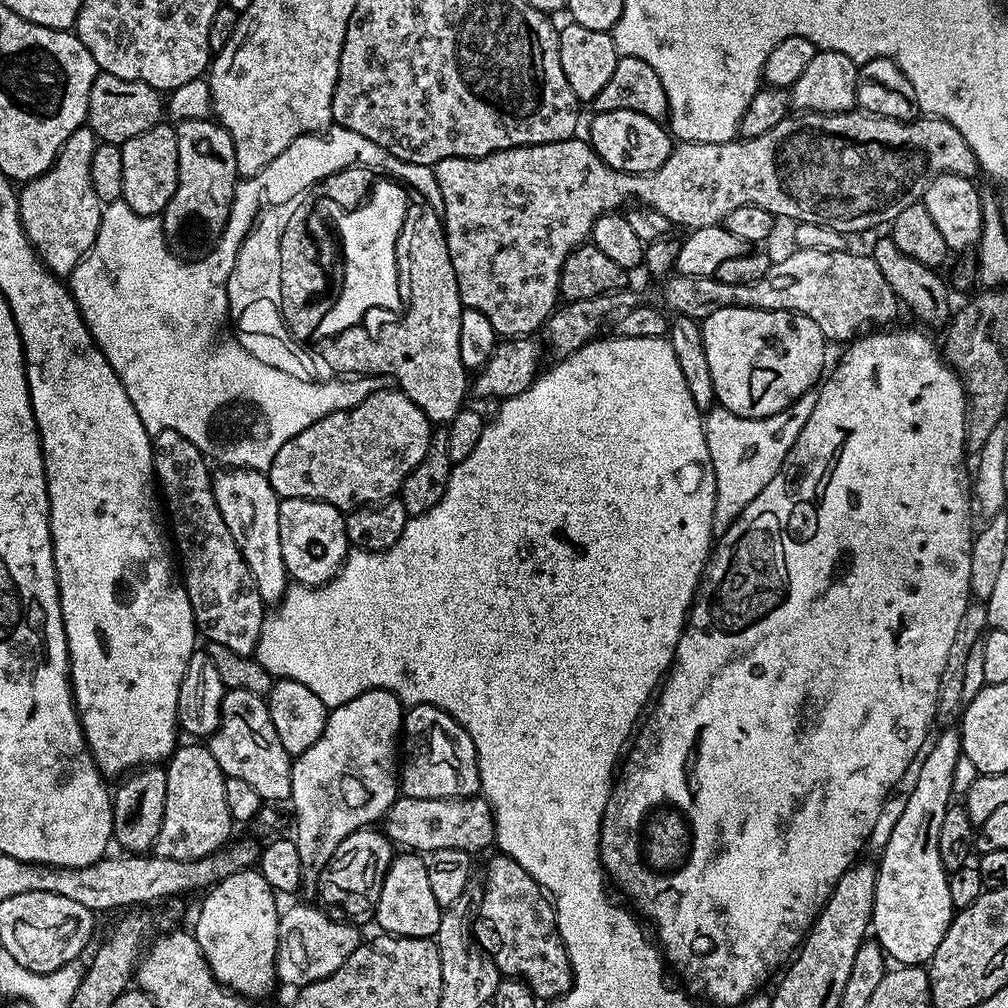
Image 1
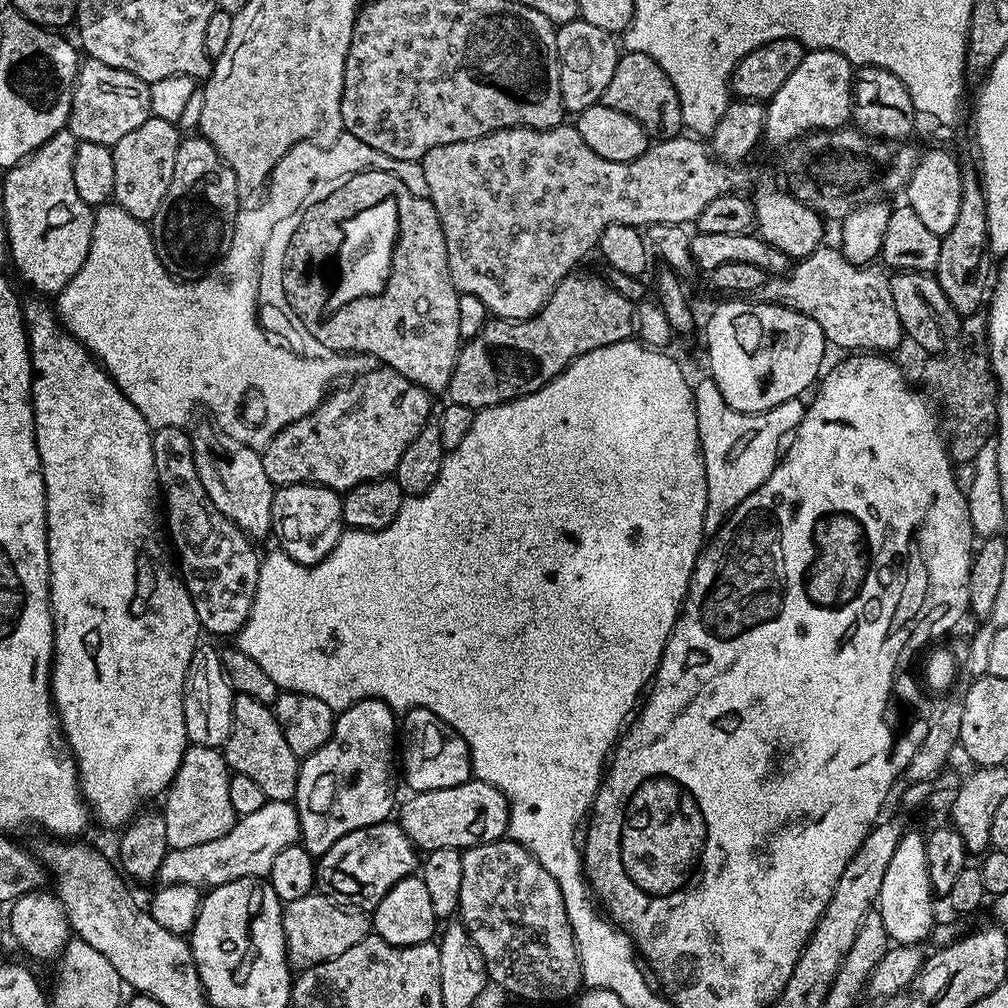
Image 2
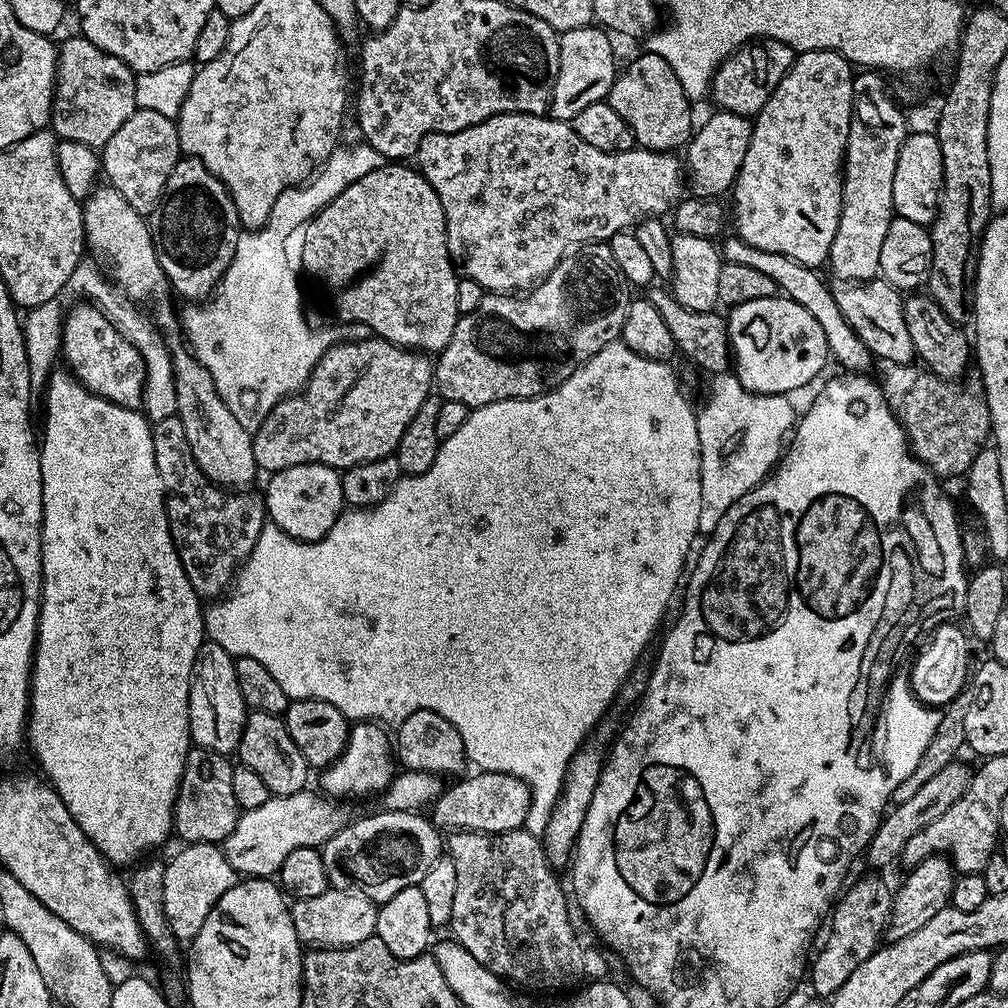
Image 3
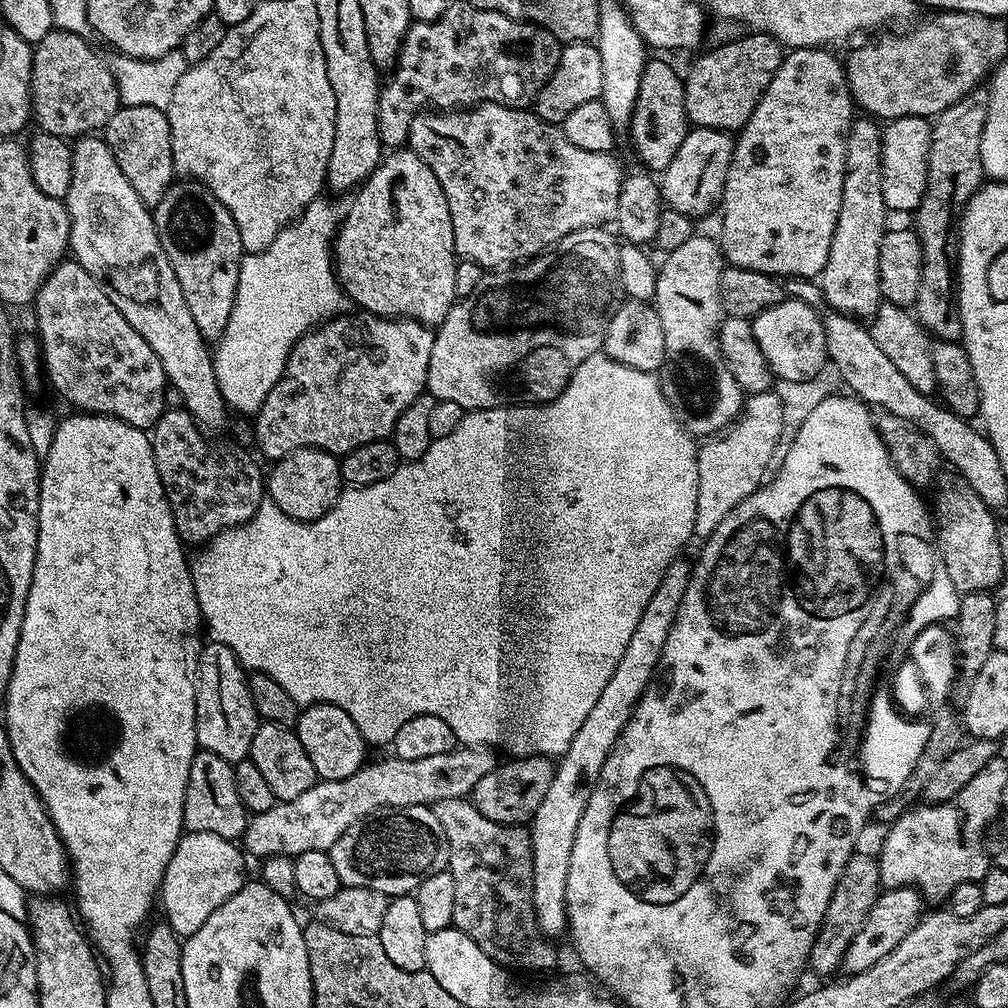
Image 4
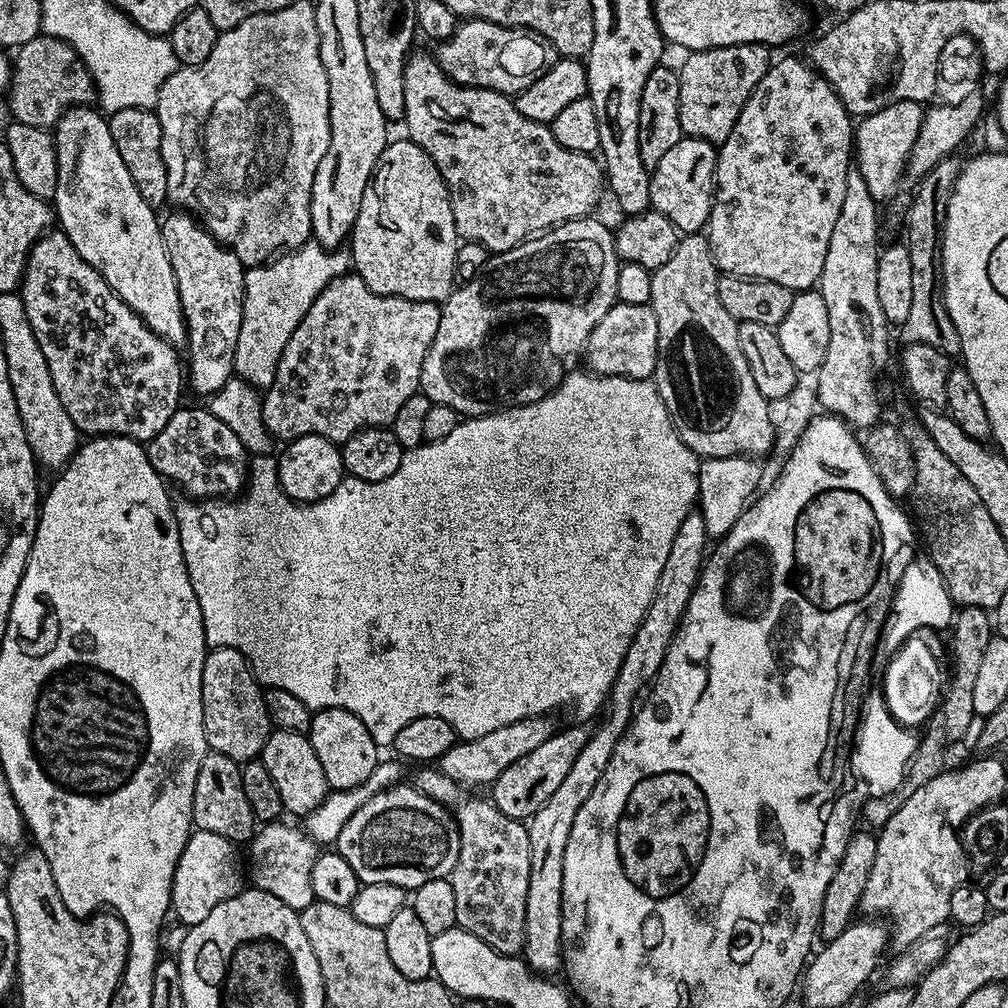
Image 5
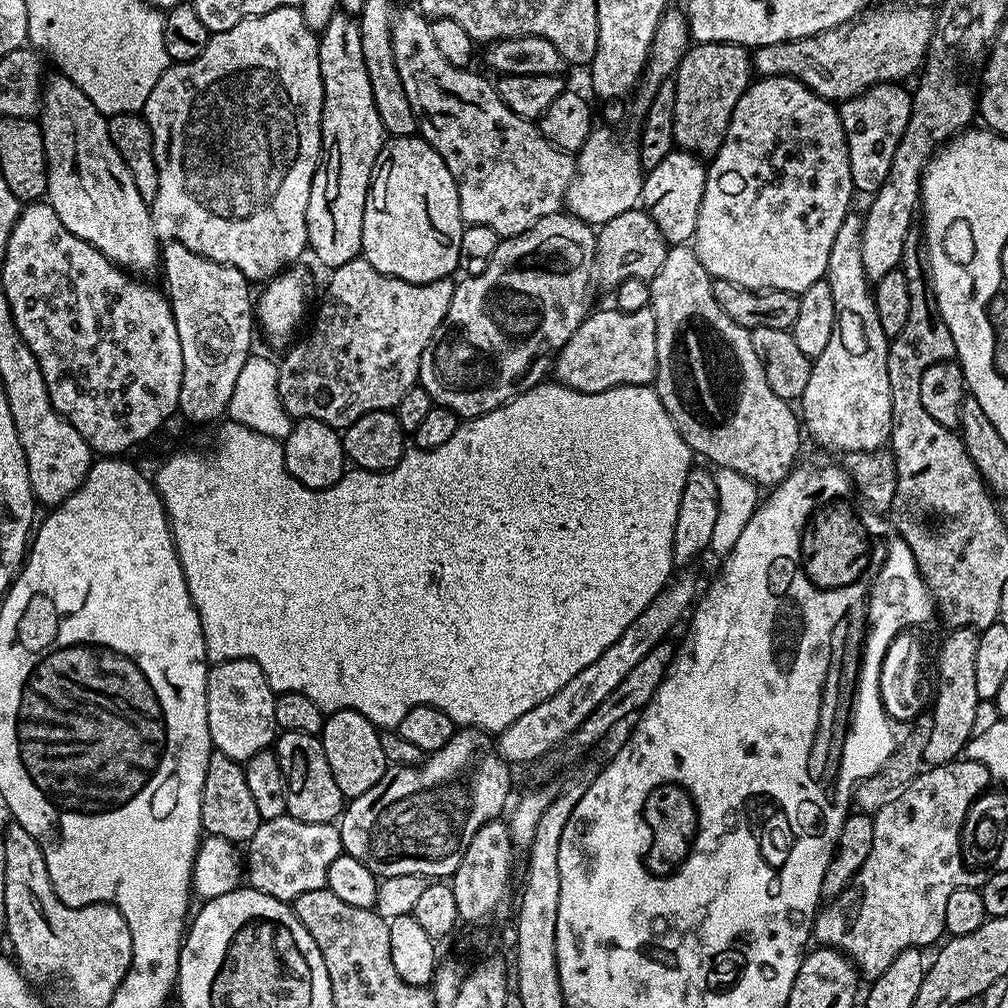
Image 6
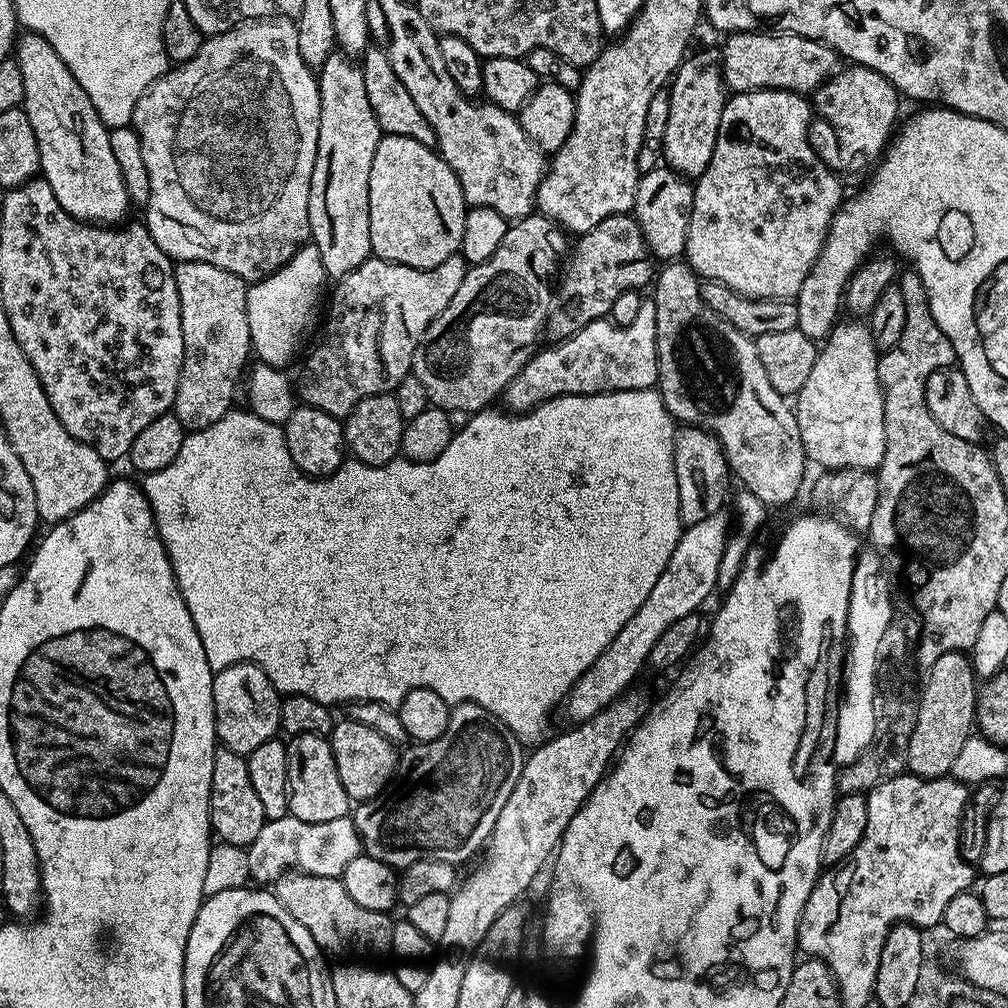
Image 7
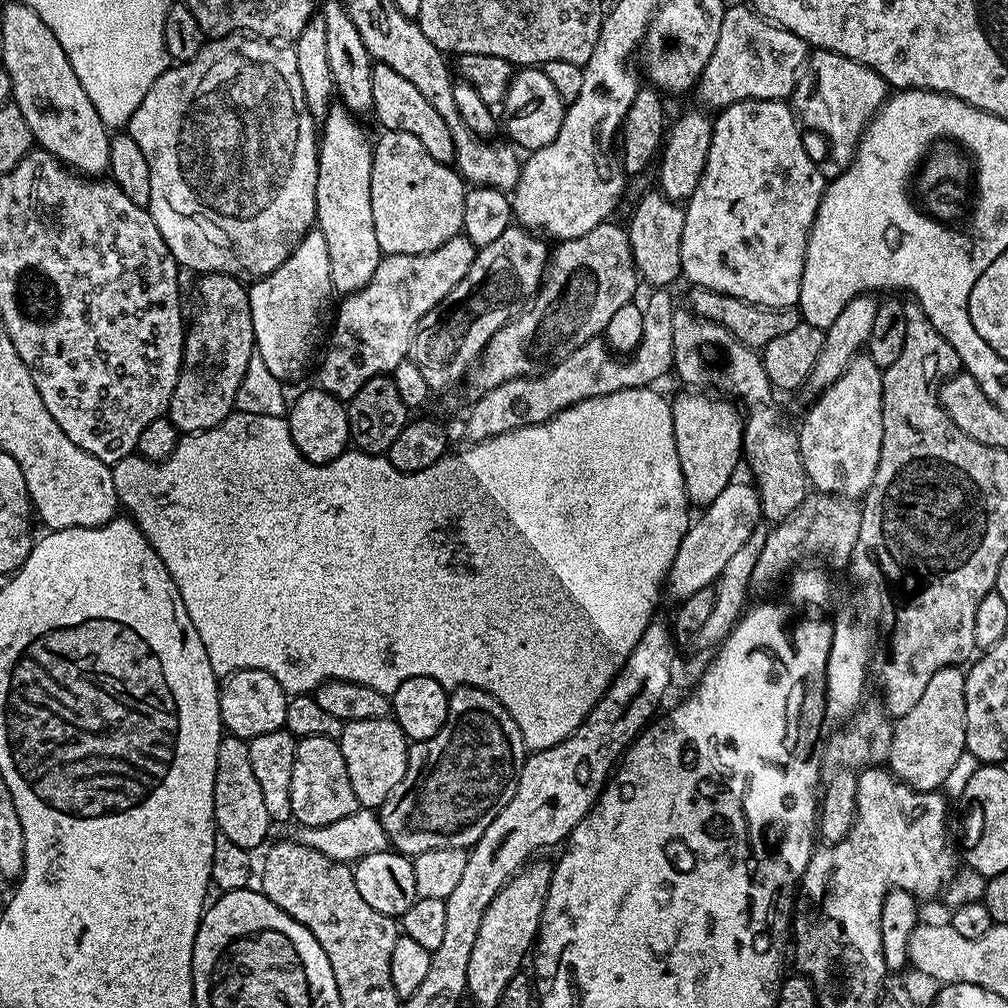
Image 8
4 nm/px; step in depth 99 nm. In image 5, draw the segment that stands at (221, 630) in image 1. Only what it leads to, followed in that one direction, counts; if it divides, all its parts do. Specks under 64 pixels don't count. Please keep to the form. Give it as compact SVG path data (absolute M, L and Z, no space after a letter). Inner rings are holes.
M207 407L177 408L170 422L166 422L166 426L162 426L162 430L158 430L158 434L147 441L146 447L150 466L154 466L154 470L165 481L173 485L176 483L184 491L185 497L199 502L232 498L245 491L250 452L247 452L246 444L238 440L237 434Z

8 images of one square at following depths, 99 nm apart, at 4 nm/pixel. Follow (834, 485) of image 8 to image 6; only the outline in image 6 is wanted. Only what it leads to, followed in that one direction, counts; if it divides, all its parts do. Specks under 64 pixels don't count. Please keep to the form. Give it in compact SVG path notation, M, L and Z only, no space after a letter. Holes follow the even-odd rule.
M850 214L842 222L842 226L838 229L838 235L834 237L834 246L830 246L830 262L828 263L828 271L826 279L830 286L830 294L832 295L832 315L834 323L832 325L832 333L830 334L830 342L826 342L826 350L822 350L822 354L818 354L812 360L812 369L810 370L810 382L806 382L806 390L801 394L798 401L799 411L802 413L802 424L808 432L821 444L824 448L833 448L837 454L845 452L875 452L883 449L889 443L892 434L892 403L890 402L890 374L888 373L888 346L890 337L882 330L882 326L878 323L878 310L874 306L874 298L872 297L872 288L870 281L866 278L865 271L862 270L862 230L864 229L864 221L859 215Z

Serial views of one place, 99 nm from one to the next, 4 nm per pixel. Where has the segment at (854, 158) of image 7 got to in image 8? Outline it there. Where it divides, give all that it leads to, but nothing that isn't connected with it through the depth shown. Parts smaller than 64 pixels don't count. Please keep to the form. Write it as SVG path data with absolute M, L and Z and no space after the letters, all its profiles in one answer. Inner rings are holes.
M816 50L809 55L803 72L796 79L796 89L792 91L790 103L796 119L805 129L813 128L818 135L824 136L828 143L828 156L837 164L837 169L843 170L849 162L856 157L856 148L860 144L860 137L868 123L876 115L876 111L884 105L890 95L889 85L873 68L867 68L864 64L854 62L850 58L838 55L837 52Z

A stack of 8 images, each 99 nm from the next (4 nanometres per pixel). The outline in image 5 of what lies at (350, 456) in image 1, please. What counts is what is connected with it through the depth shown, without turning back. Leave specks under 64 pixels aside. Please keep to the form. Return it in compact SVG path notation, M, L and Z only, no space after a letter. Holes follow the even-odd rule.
M337 275L321 287L318 298L314 298L310 310L306 310L290 334L276 363L274 382L263 393L264 431L269 437L277 436L280 442L306 434L346 441L363 428L391 425L402 402L417 395L422 362L434 342L434 334L438 334L441 305L407 300L401 296L379 296L369 290L360 276L344 275Z

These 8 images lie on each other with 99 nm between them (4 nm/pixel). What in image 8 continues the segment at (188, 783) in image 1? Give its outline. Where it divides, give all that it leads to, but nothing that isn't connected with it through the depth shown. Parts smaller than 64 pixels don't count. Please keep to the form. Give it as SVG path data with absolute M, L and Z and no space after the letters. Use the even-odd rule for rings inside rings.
M231 734L220 737L216 773L214 774L214 810L212 818L217 829L234 844L247 850L255 850L268 836L270 821L266 814L266 801L262 798L262 786L254 778L250 767L250 750L247 740L239 740Z

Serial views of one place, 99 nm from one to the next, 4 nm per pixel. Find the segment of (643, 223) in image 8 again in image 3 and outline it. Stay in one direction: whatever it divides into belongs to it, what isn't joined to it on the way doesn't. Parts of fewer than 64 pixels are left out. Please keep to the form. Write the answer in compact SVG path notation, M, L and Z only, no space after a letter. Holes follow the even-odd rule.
M719 110L713 113L701 128L699 125L693 131L686 145L686 180L700 198L720 198L731 189L752 137L753 121L749 117Z

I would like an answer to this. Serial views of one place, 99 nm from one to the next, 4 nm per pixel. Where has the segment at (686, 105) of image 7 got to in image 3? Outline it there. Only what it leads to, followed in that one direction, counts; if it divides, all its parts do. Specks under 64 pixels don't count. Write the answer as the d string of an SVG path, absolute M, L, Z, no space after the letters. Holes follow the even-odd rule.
M753 40L743 44L737 52L727 56L716 67L716 73L710 85L710 100L722 112L733 112L739 116L755 117L763 110L770 94L782 82L782 78L790 70L794 59L794 49L781 40Z

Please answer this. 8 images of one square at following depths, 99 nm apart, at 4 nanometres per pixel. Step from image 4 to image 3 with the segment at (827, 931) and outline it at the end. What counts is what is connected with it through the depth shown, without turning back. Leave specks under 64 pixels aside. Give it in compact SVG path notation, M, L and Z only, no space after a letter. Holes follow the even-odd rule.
M864 876L851 884L852 881L843 889L830 913L824 949L810 960L810 980L812 976L812 988L816 991L813 993L820 998L833 996L845 984L846 978L850 978L850 974L854 974L854 970L858 970L866 958L876 953L877 948L881 947L892 913L894 892L891 887L888 889L886 881L876 876Z

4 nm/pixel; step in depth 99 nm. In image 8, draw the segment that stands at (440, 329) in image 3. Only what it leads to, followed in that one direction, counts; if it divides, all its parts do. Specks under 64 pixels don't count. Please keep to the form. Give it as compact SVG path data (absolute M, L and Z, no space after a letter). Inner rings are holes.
M387 130L379 133L380 141L375 141L372 150L372 173L370 174L370 210L374 214L374 234L378 234L378 246L381 253L393 256L394 254L426 254L430 250L438 250L450 238L461 235L464 223L462 222L462 206L464 205L464 193L466 191L465 181L455 167L434 162L426 151L426 146L414 138L414 134L402 134L401 132L390 132Z

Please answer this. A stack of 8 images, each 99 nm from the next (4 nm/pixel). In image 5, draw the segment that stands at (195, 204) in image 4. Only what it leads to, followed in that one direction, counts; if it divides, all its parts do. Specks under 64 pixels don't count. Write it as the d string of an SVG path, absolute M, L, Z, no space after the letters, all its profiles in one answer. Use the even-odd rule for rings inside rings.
M172 210L168 217L161 219L160 233L162 242L166 246L166 254L170 258L170 266L174 270L174 278L178 282L180 309L188 331L186 384L187 387L189 384L198 395L211 398L234 376L236 366L234 354L238 346L238 334L242 330L242 314L244 313L246 265L233 254L232 249L225 248L216 237L211 236L195 216L183 210Z

